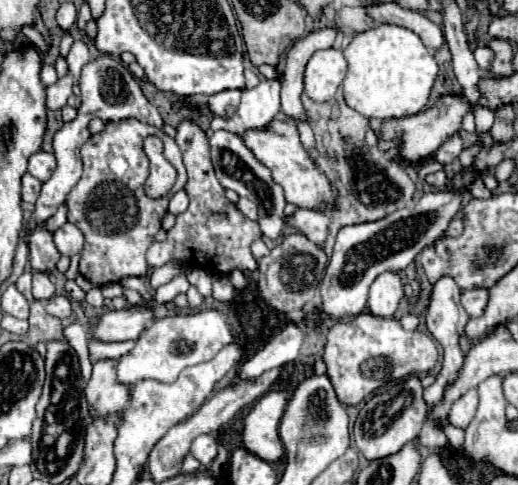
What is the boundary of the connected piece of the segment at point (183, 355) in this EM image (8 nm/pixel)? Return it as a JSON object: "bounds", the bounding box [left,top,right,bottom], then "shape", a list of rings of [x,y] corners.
{"bounds":[116,310,232,386],"shape":[[[204,310],[186,316],[178,314],[162,318],[150,324],[140,334],[136,346],[128,354],[118,358],[116,378],[120,384],[126,386],[134,386],[138,380],[158,380],[170,384],[178,378],[178,374],[186,366],[194,366],[214,358],[216,352],[220,352],[230,342],[232,342],[232,330],[228,326],[228,320],[218,310]]]}

